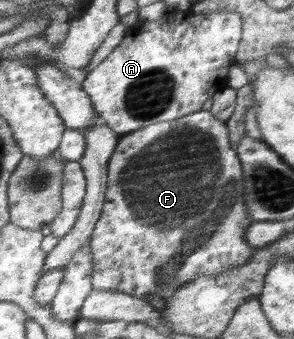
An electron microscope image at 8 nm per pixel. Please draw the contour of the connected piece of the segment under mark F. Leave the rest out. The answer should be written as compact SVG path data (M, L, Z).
M208 109L182 116L182 118L176 120L151 124L140 128L139 131L120 136L118 144L116 144L116 148L108 161L104 204L101 208L100 218L96 221L88 240L92 254L91 284L96 290L122 291L144 300L149 294L166 298L176 294L176 289L180 285L196 279L198 275L218 275L222 271L232 269L232 267L244 265L255 256L257 248L247 242L248 227L255 221L252 219L252 214L247 206L242 162L237 150L230 146L225 121L210 113Z

